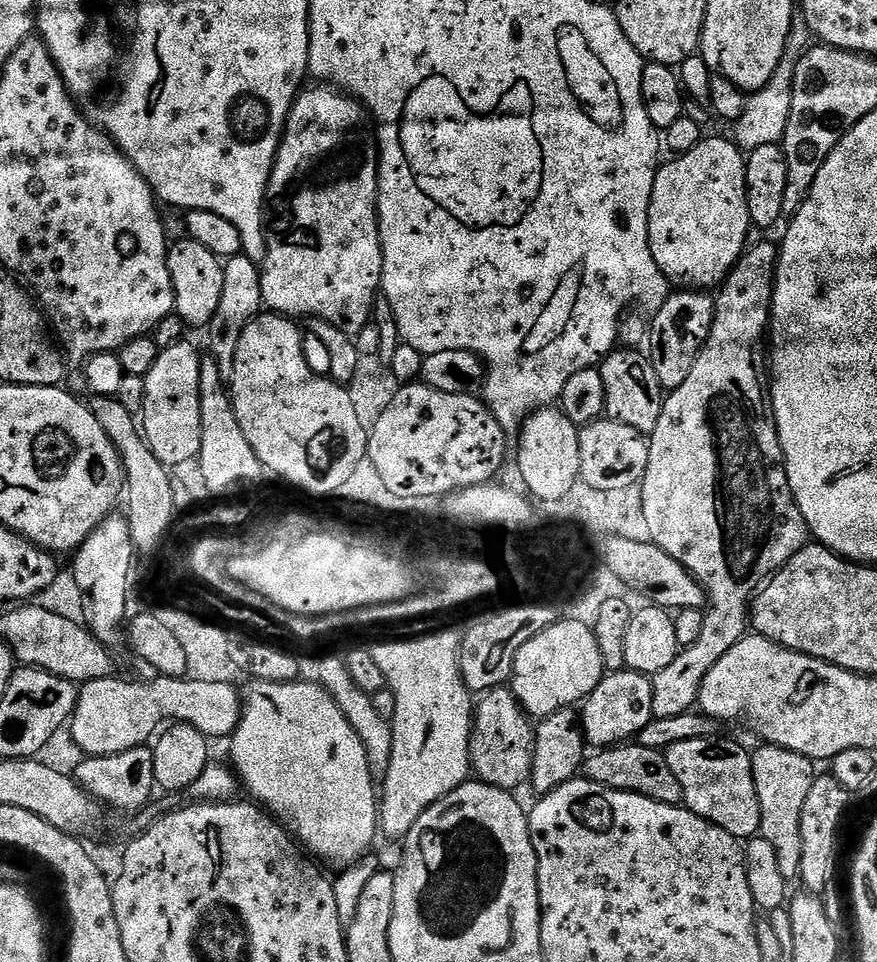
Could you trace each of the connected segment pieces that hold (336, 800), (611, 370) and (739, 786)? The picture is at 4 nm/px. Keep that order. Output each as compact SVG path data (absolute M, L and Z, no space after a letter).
M308 678L290 682L249 679L245 684L248 685L242 688L240 722L230 737L230 764L239 783L245 784L253 796L249 797L267 809L317 861L351 866L367 857L368 847L376 836L378 840L378 784L367 760L366 748L338 702L323 685Z
M613 350L598 365L598 371L602 386L606 386L604 410L607 419L617 420L626 426L634 426L634 430L651 434L654 426L658 426L658 418L662 418L666 391L655 374L649 357L643 351L640 353L640 350Z
M720 739L674 742L674 746L665 748L663 754L670 770L674 770L674 778L678 778L678 786L682 788L683 807L726 830L726 834L747 842L761 831L762 805L752 773L752 758L749 749L732 740Z

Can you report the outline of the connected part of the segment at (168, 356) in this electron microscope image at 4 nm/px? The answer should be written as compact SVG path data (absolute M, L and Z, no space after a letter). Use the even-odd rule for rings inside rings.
M181 342L161 351L158 362L144 377L146 402L142 413L142 431L150 450L158 462L176 470L179 464L192 464L200 455L202 446L202 402L188 393L188 376L192 372L193 385L199 386L206 375L206 369L196 364L196 348L189 342ZM176 372L180 377L175 380ZM188 416L192 425L188 428ZM144 419L144 420L143 420Z

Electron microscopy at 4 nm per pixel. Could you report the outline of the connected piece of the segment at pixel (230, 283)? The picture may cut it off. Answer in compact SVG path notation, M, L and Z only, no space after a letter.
M246 254L229 257L224 264L222 299L218 304L218 313L214 316L206 335L210 342L210 352L218 366L216 376L221 383L228 384L234 376L236 349L242 332L263 309L261 292L261 269Z

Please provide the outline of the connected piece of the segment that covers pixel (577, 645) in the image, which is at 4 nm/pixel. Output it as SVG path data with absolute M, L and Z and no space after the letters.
M560 618L518 650L510 687L529 717L543 718L587 700L604 675L602 650L593 629L582 622Z

